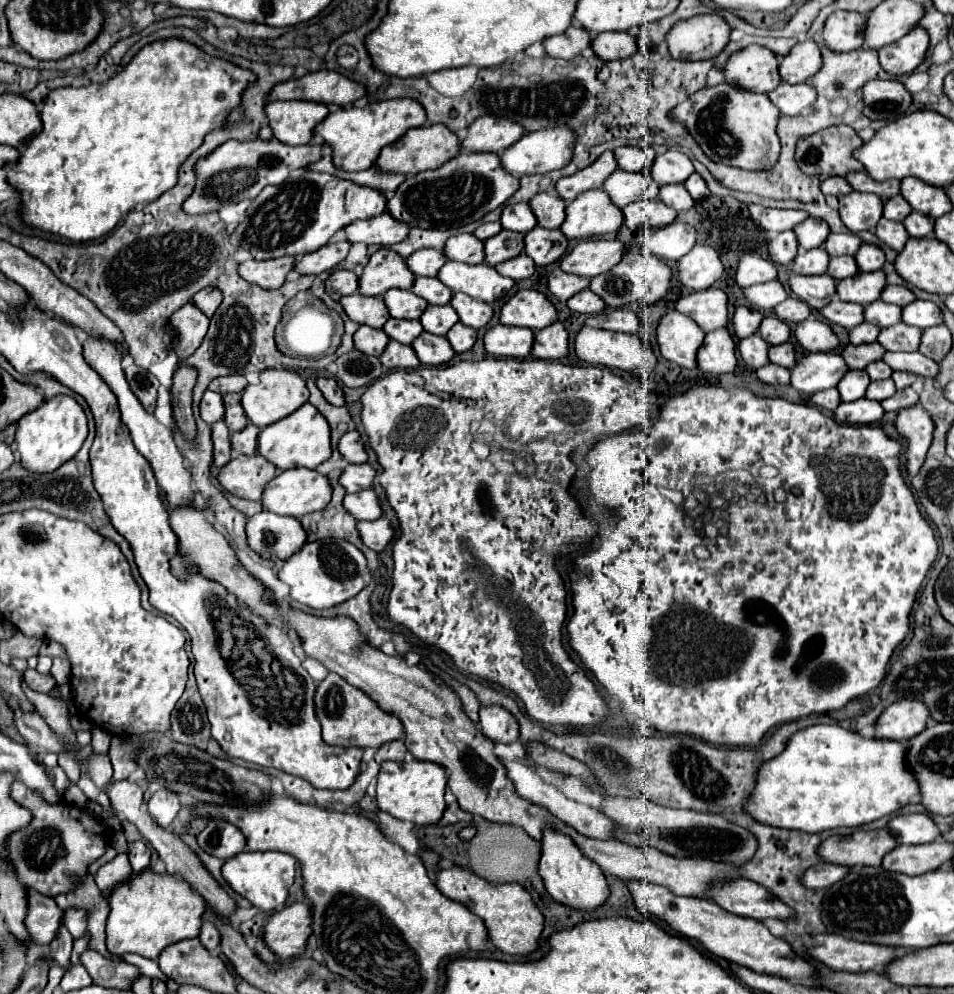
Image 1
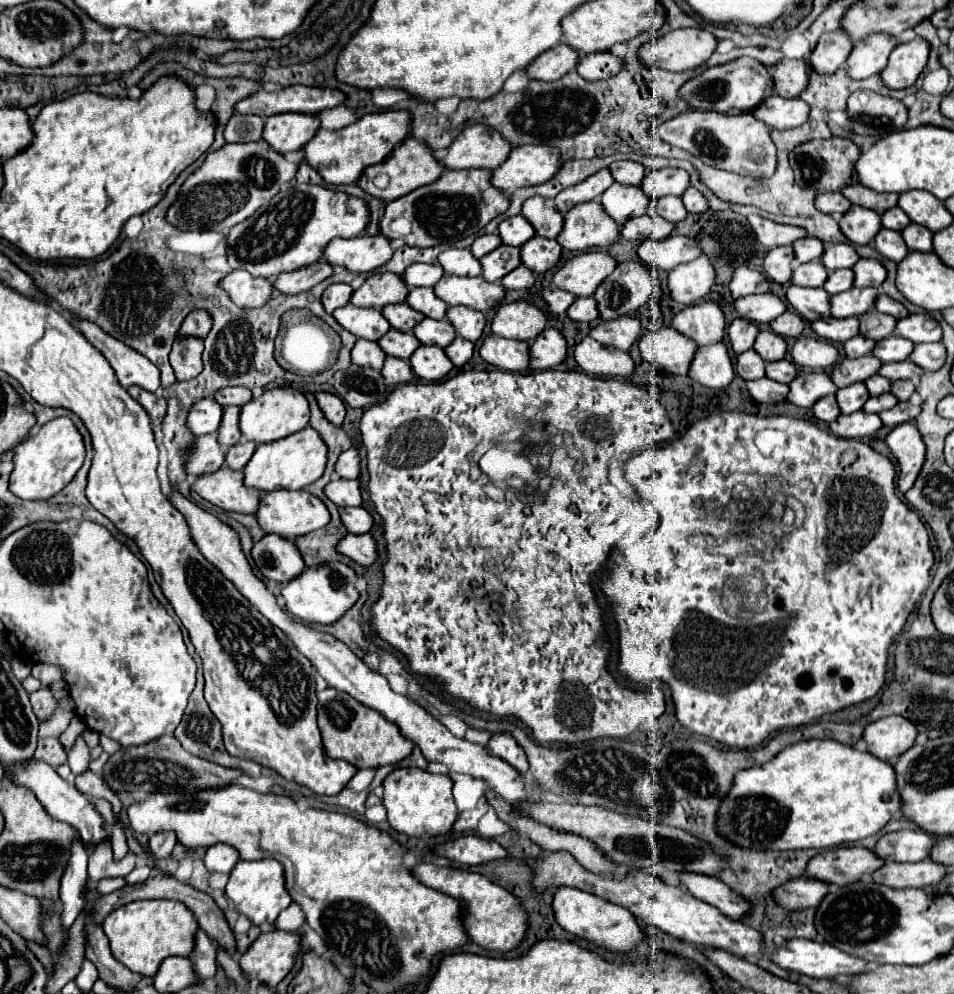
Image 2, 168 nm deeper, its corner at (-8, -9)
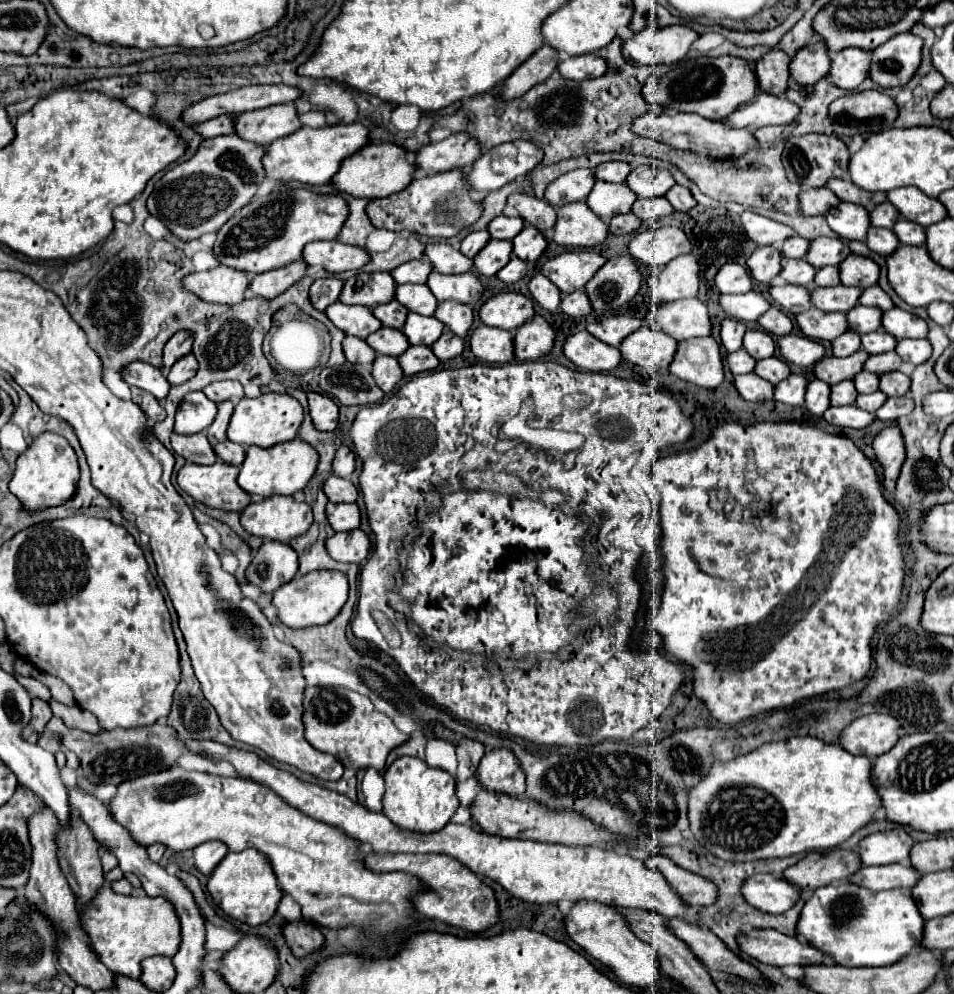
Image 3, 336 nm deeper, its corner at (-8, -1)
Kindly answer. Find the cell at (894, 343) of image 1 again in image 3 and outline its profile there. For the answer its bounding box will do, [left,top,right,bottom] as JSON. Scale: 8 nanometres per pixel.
[862,329,898,355]

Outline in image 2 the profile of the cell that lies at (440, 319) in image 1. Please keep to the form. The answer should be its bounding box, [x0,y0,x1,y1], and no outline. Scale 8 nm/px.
[412,319,456,347]

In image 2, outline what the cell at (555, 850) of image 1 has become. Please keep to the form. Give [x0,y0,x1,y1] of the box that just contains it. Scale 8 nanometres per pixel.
[552,887,644,955]

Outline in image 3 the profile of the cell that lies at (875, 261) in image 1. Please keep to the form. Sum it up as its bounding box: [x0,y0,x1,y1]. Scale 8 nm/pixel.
[840,253,880,287]

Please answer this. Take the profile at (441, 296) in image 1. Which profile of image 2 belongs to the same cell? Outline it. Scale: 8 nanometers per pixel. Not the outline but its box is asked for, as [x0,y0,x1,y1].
[406,287,446,321]

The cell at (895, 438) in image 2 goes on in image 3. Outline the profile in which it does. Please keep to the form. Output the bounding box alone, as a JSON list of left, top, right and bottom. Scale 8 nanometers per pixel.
[874,425,906,493]

